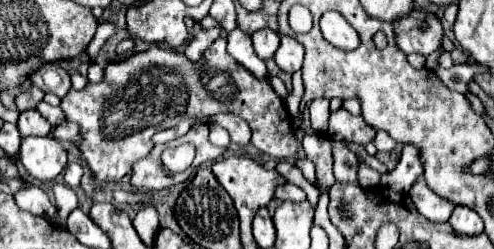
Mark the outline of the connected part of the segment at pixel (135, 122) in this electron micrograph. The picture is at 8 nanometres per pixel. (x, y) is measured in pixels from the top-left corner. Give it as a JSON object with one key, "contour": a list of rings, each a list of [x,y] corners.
{"contour":[[[219,38],[211,44],[211,48],[203,54],[203,58],[199,62],[189,60],[181,50],[169,50],[169,48],[161,48],[161,46],[153,46],[145,52],[137,52],[125,60],[119,62],[109,62],[105,66],[105,76],[101,82],[97,84],[87,84],[83,90],[69,90],[63,98],[61,98],[61,110],[65,112],[65,118],[69,122],[75,122],[79,126],[79,134],[81,134],[81,144],[79,144],[79,152],[83,154],[83,158],[87,160],[89,168],[91,168],[91,176],[99,182],[117,182],[121,180],[125,174],[131,172],[131,166],[145,158],[151,148],[151,136],[159,130],[165,128],[173,128],[177,126],[183,118],[207,118],[219,112],[233,112],[241,118],[247,120],[247,124],[253,130],[253,140],[251,144],[277,158],[277,160],[285,160],[285,158],[297,158],[299,152],[299,140],[295,136],[291,118],[287,120],[287,108],[283,98],[279,98],[271,86],[271,76],[267,74],[265,78],[253,78],[253,74],[249,74],[239,62],[235,62],[227,50],[225,50],[225,40]]]}

